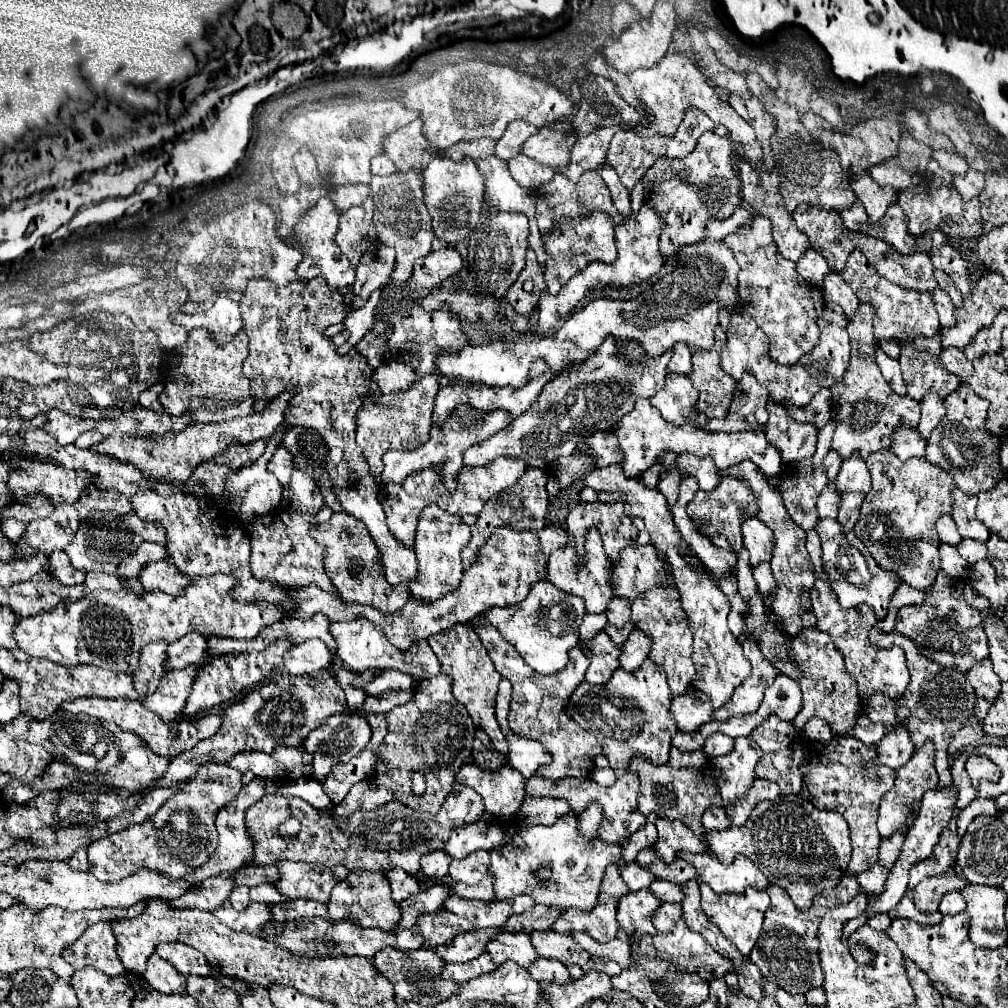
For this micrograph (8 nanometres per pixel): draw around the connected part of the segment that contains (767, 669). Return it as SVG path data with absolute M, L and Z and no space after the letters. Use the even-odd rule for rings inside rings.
M745 635L745 639L743 639L743 653L751 663L753 673L751 673L751 677L747 677L747 681L743 681L735 689L731 701L727 701L723 707L719 707L715 711L717 721L727 721L733 715L757 711L757 707L763 701L763 691L771 683L769 679L777 677L777 671L773 669L773 665L769 665L769 661L765 661L763 653L757 649L755 639L751 635Z

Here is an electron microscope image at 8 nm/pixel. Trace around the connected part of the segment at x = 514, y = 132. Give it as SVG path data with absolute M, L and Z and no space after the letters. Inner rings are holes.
M513 121L495 147L497 157L501 157L503 161L509 161L511 157L515 157L517 153L521 153L525 139L531 137L533 133L537 133L537 129L533 125L527 125L525 121Z

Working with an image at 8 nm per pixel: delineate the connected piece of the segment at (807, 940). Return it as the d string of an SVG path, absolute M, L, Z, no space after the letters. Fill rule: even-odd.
M845 873L845 877L841 877L841 881L835 889L823 891L821 895L817 895L813 899L813 905L809 907L807 913L799 913L795 909L793 901L789 899L789 895L781 887L769 885L771 905L765 911L765 919L771 919L771 931L761 933L761 937L757 939L757 945L753 947L753 953L749 955L749 959L761 969L763 977L771 979L775 985L785 989L789 995L803 995L809 989L821 987L823 985L823 973L821 973L821 965L819 965L817 925L819 925L821 917L825 915L825 911L829 907L851 901L859 891L861 889L859 889L857 879L851 873Z

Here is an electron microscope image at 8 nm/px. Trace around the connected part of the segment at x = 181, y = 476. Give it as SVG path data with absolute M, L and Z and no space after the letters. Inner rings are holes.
M285 391L281 395L277 395L275 399L271 399L265 407L263 413L255 413L249 417L237 417L225 423L193 423L187 429L183 429L181 433L165 433L163 437L155 437L155 439L145 439L145 437L125 437L125 435L111 435L107 439L103 439L101 443L93 445L91 449L103 455L111 455L117 457L123 463L131 463L137 469L141 469L141 473L145 477L151 479L165 479L165 481L177 481L177 483L185 483L191 473L197 469L197 465L201 465L201 461L209 461L215 455L223 453L227 447L237 445L249 445L257 439L269 439L277 427L283 423L283 411L287 409L289 399L293 397L293 391Z

